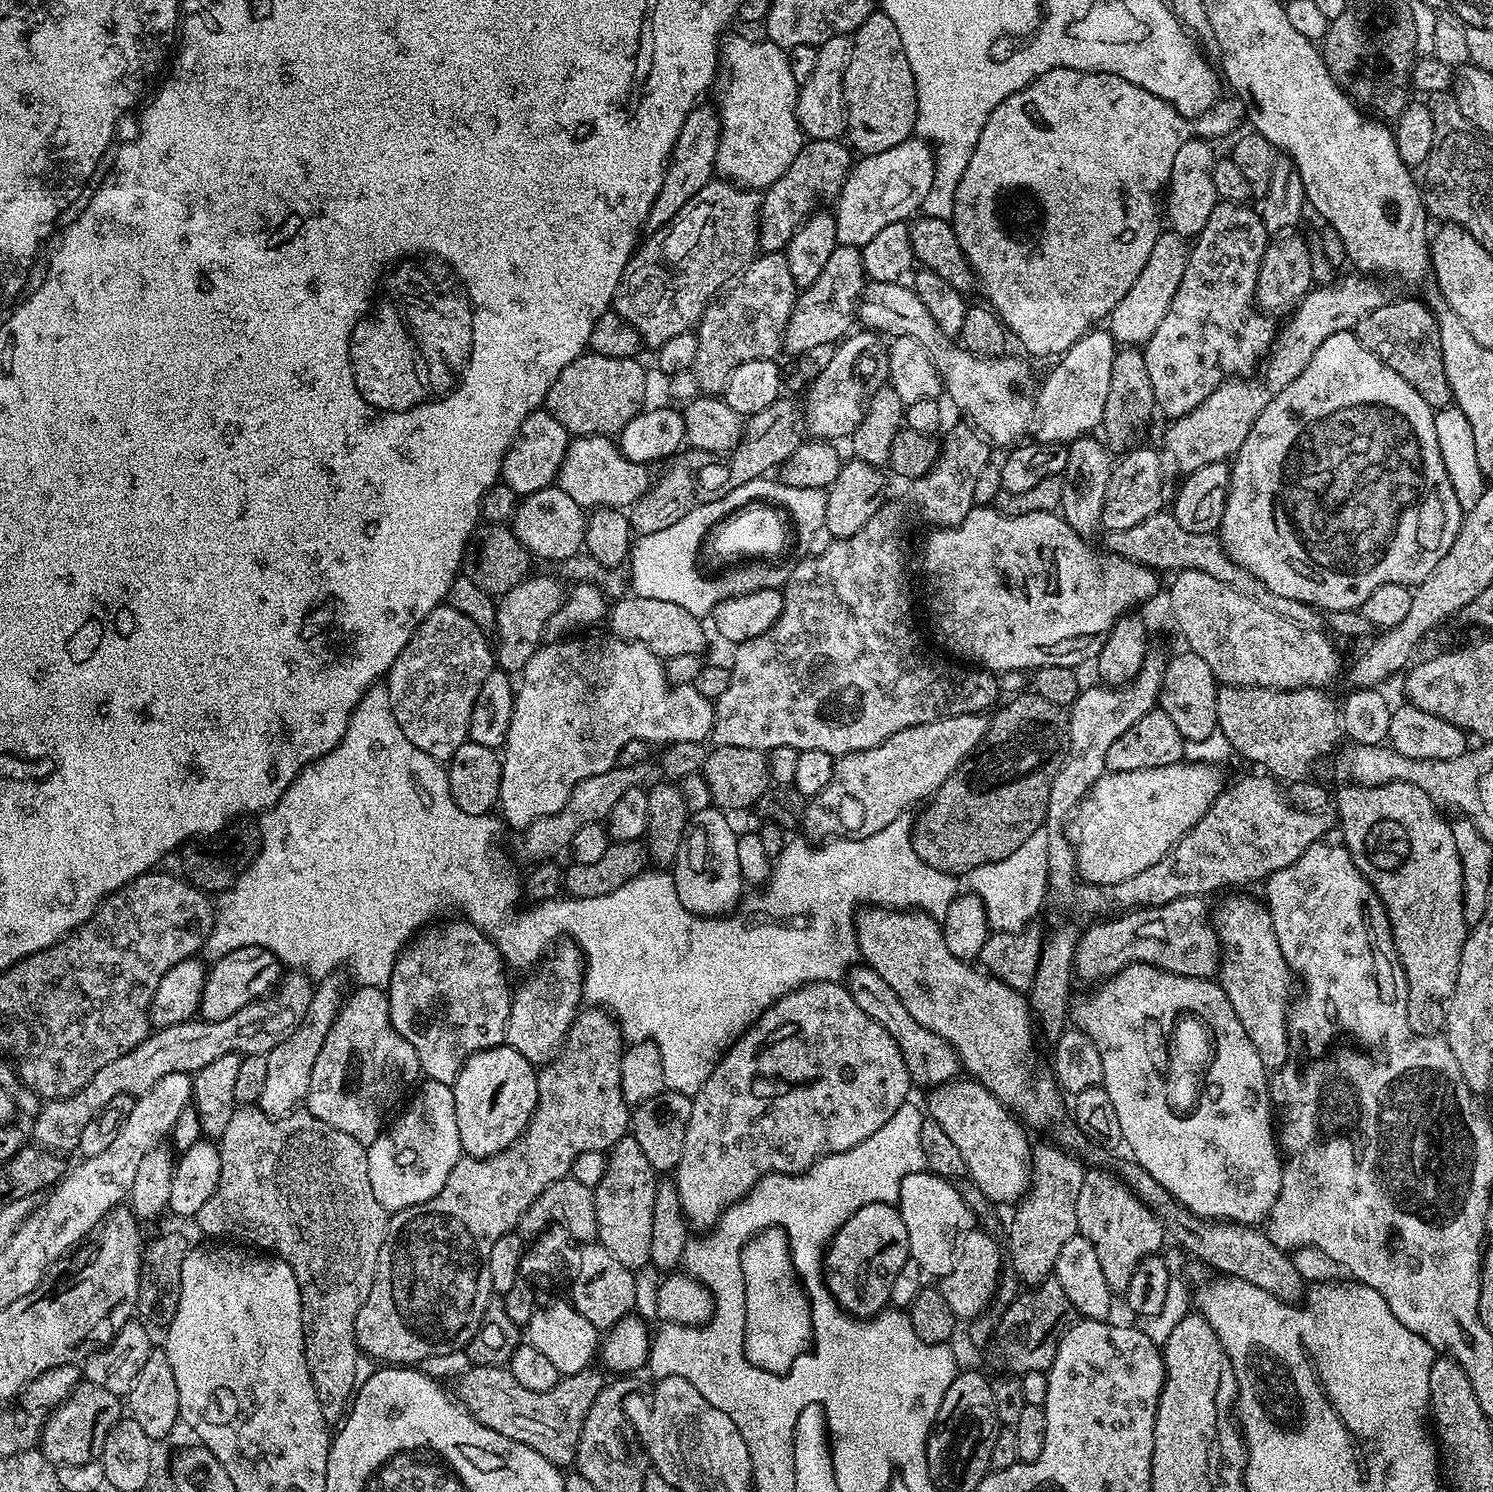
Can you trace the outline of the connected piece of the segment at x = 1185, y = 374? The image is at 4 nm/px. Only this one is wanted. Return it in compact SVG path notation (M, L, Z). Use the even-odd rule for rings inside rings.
M1217 202L1210 214L1210 222L1194 238L1186 262L1186 274L1178 285L1178 294L1166 310L1166 318L1158 330L1143 345L1142 351L1147 373L1153 387L1155 407L1164 411L1168 418L1185 416L1199 406L1223 380L1248 374L1273 351L1278 336L1278 324L1271 315L1265 314L1256 305L1256 279L1264 250L1270 243L1270 233L1260 221L1255 207L1247 208L1244 202Z

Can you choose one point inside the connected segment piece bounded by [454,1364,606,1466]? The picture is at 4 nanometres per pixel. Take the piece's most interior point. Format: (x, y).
(551, 1422)

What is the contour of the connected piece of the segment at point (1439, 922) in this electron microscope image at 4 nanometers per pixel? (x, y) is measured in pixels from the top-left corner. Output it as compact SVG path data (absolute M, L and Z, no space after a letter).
M1390 782L1389 784L1374 786L1373 788L1364 788L1360 784L1349 783L1347 786L1344 786L1344 789L1337 796L1335 793L1334 808L1335 804L1338 828L1344 831L1343 847L1348 849L1354 866L1358 866L1358 870L1364 875L1366 882L1370 882L1370 886L1378 894L1378 898L1384 904L1384 909L1388 915L1388 921L1392 927L1392 941L1396 947L1396 957L1400 960L1400 965L1406 974L1406 982L1408 983L1408 1021L1410 1022L1412 1031L1418 1036L1431 1036L1439 1033L1444 1027L1444 1019L1448 1013L1448 1001L1452 999L1452 995L1456 989L1456 975L1458 974L1458 966L1460 965L1462 945L1464 945L1464 939L1467 938L1470 931L1470 925L1464 921L1462 862L1458 858L1458 846L1454 846L1452 825L1447 819L1444 821L1440 817L1443 815L1441 809L1437 808L1436 803L1422 790L1418 790L1418 786L1414 786L1410 782Z

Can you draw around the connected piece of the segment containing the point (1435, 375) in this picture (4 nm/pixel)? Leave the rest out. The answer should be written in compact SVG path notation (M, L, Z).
M1423 299L1396 300L1384 304L1378 310L1366 314L1355 328L1356 336L1394 374L1402 374L1433 410L1446 408L1453 403L1450 382L1446 378L1446 366L1442 362L1442 338L1436 316Z

